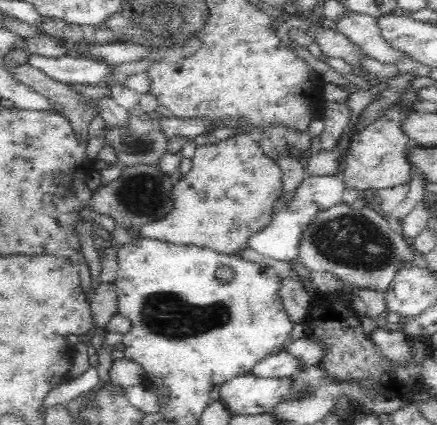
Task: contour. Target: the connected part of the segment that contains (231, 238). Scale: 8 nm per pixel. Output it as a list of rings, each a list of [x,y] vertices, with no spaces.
[[[252,133],[235,134],[214,144],[197,146],[191,159],[191,169],[183,177],[175,179],[166,194],[169,210],[163,217],[149,221],[140,227],[140,237],[164,241],[175,245],[197,245],[211,248],[226,256],[238,256],[249,249],[249,240],[270,221],[274,207],[284,195],[283,172],[274,158],[268,156]]]

